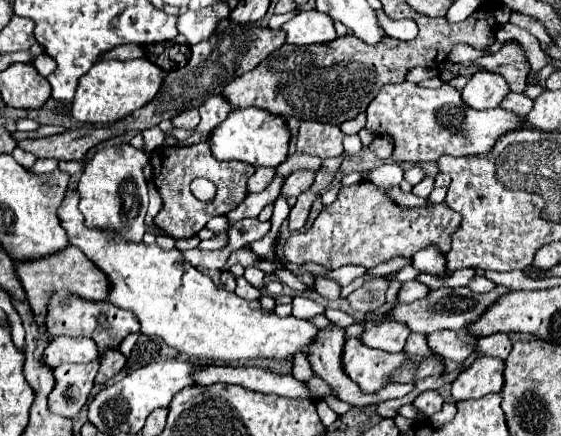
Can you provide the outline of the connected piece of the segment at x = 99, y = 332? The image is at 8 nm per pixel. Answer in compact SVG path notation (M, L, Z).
M60 292L54 294L50 298L50 306L48 306L48 332L50 332L50 341L58 336L78 337L84 336L98 340L98 350L102 352L104 348L110 346L118 346L130 332L138 332L138 318L134 318L134 314L130 314L128 310L120 310L114 304L110 304L108 300L102 302L88 302L82 300L78 296L70 296L68 292Z

